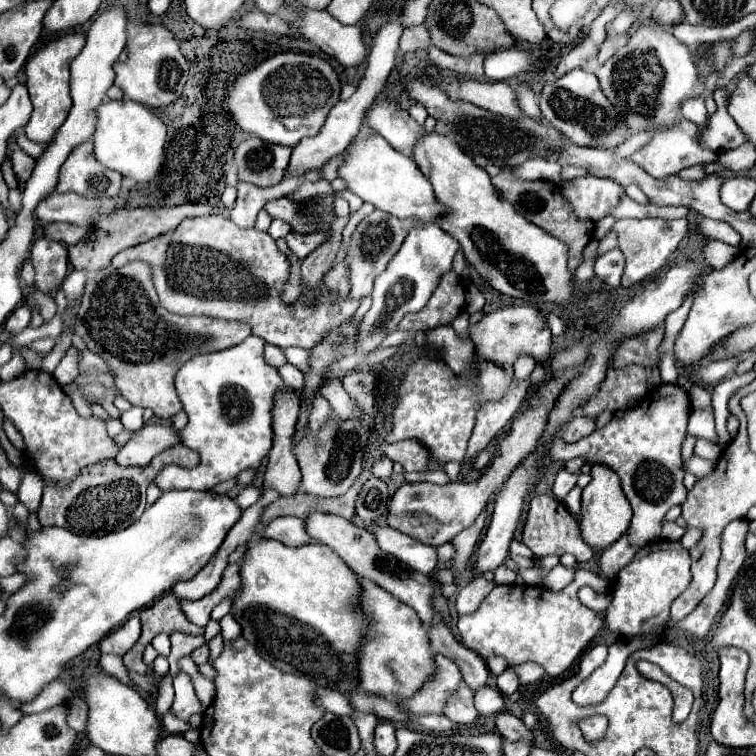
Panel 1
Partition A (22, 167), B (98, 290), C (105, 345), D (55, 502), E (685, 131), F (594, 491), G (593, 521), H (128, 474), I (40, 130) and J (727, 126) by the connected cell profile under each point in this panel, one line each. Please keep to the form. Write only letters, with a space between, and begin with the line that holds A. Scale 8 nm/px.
A
B C
D H
E
F G
I
J

